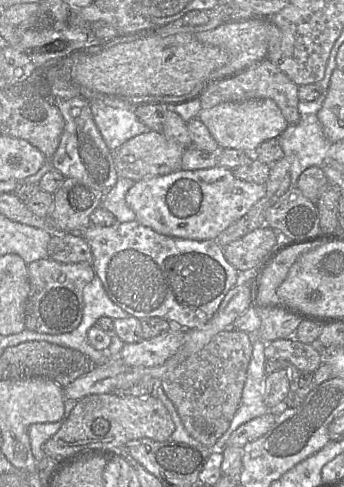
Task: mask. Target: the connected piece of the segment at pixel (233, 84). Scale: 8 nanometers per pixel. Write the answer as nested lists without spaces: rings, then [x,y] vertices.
[[[264,59],[233,76],[212,81],[205,93],[200,97],[201,108],[209,109],[226,102],[239,103],[268,98],[278,105],[288,124],[295,125],[300,121],[298,88],[299,86],[270,60]]]

